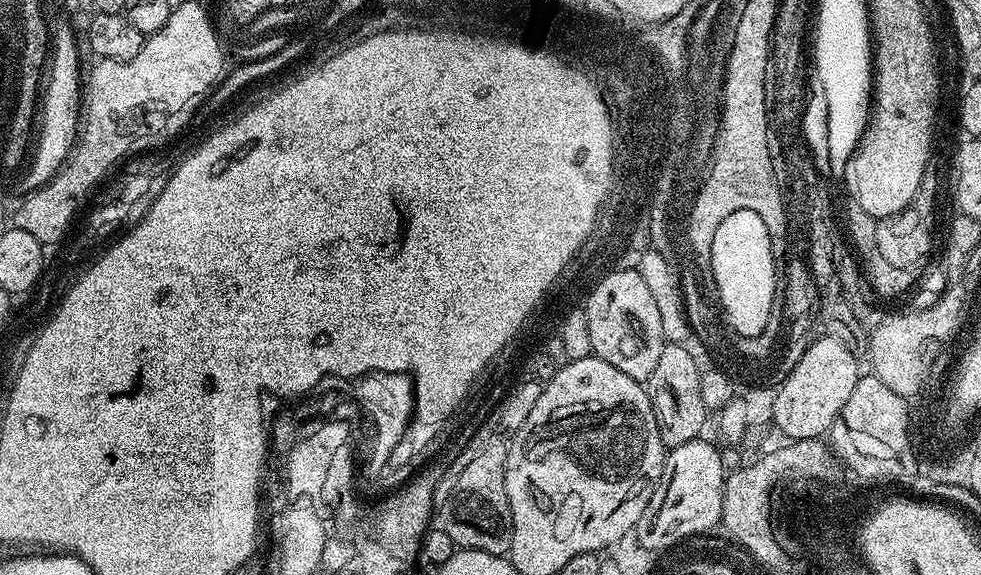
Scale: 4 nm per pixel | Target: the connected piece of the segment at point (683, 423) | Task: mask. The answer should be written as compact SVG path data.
M665 343L662 354L654 366L654 374L646 382L648 397L658 422L660 437L665 449L671 450L691 440L701 439L704 423L710 416L710 409L702 402L700 375L701 366L696 365L690 347L683 343Z

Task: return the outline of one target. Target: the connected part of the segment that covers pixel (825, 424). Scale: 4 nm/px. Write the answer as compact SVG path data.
M824 334L800 356L800 361L792 368L788 377L779 381L776 394L770 402L777 405L775 431L788 436L789 441L815 440L823 437L824 431L840 419L840 412L854 394L854 386L862 375L856 365L856 356L835 335Z

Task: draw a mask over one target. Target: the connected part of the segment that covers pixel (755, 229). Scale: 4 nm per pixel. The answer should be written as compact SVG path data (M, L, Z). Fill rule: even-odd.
M734 210L730 218L722 218L720 232L716 232L716 244L712 248L712 265L714 266L714 278L716 279L716 293L720 295L720 307L724 309L724 318L729 328L734 329L739 336L761 336L769 331L772 320L772 303L776 300L776 290L778 294L778 277L776 274L776 260L772 256L772 247L770 246L770 234L766 222L754 210Z

